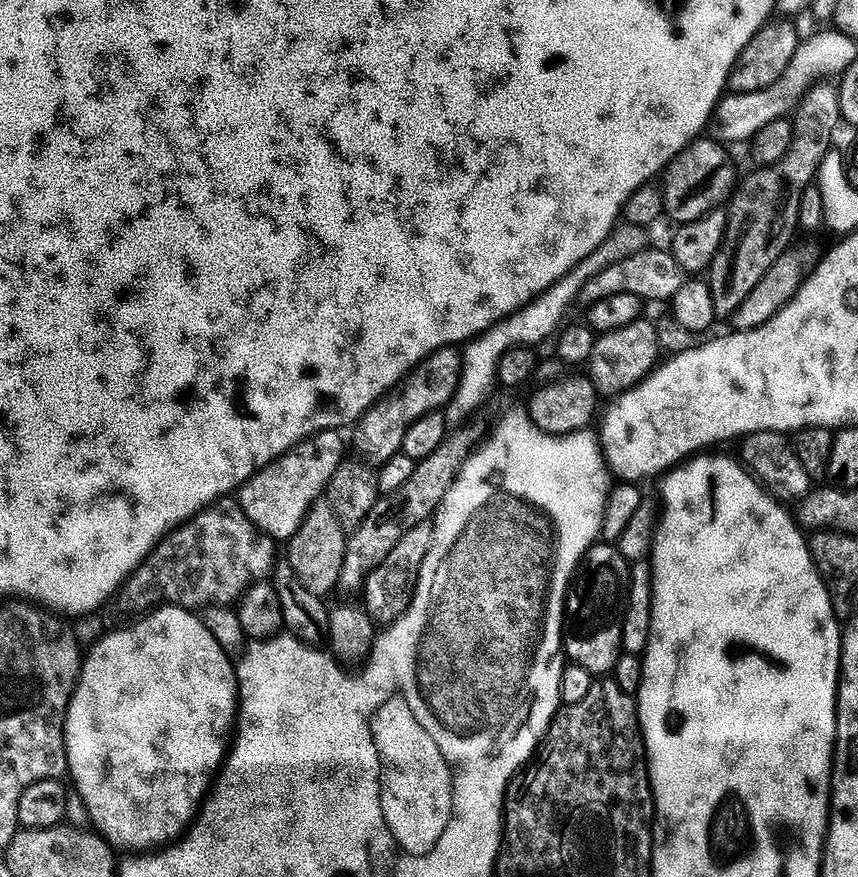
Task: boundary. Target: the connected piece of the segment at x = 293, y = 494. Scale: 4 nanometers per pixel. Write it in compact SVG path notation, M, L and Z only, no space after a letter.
M339 431L318 432L295 448L257 471L238 492L240 508L246 518L261 532L276 542L291 541L304 525L309 512L321 503L324 491L333 487L332 479L344 460L344 440Z

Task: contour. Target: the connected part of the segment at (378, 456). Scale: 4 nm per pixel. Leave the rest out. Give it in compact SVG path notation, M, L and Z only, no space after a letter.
M459 347L440 348L437 352L427 356L418 367L409 372L406 379L395 390L388 393L383 400L377 400L355 425L356 448L368 460L373 460L376 466L382 466L386 461L392 460L401 455L406 438L406 430L414 426L423 416L428 416L431 412L438 412L447 409L447 404L453 403L456 390L460 386L460 373L462 371L462 352Z

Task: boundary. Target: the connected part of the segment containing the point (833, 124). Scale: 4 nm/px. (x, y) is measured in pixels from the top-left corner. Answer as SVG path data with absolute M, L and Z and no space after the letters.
M817 83L800 97L799 107L796 108L792 120L792 146L789 156L777 163L790 178L786 184L788 192L806 194L813 187L814 181L820 175L820 167L826 154L833 151L832 135L841 124L840 90L835 83Z

